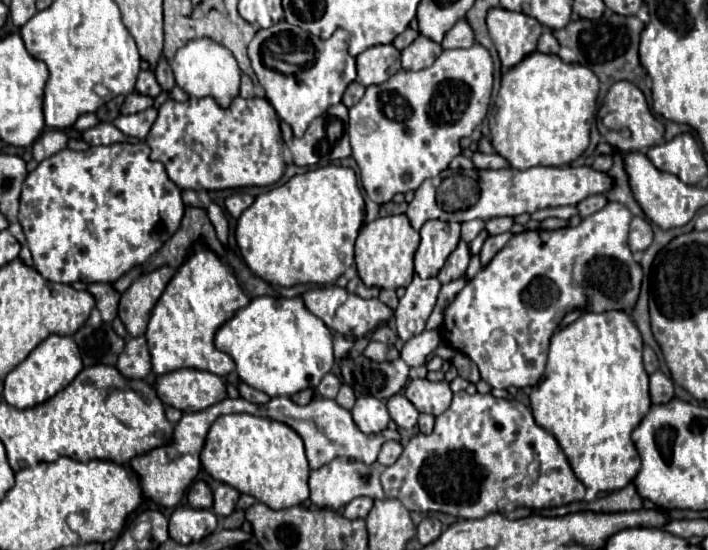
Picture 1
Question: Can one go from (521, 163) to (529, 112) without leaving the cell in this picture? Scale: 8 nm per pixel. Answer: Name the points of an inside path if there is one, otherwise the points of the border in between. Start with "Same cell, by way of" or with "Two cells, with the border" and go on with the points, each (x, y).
Same cell, by way of (513, 152), (522, 143)

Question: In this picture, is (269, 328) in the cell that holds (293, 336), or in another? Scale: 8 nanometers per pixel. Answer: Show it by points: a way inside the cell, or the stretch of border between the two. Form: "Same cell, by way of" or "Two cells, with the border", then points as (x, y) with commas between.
Same cell, by way of (281, 340)

